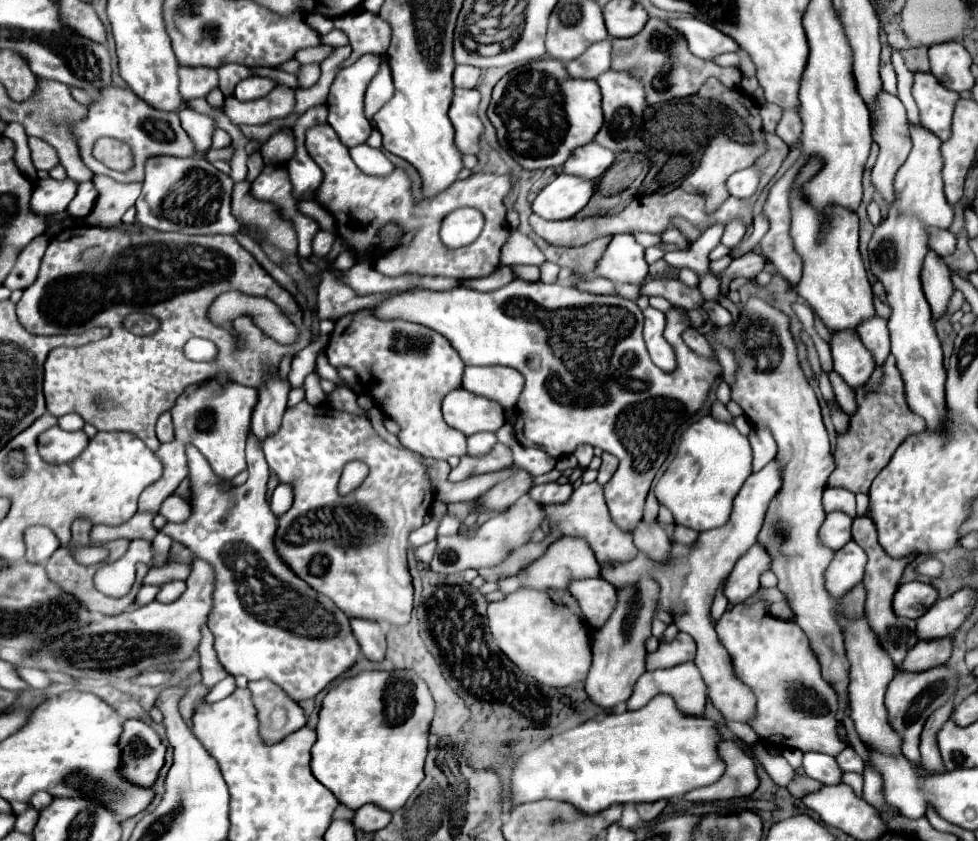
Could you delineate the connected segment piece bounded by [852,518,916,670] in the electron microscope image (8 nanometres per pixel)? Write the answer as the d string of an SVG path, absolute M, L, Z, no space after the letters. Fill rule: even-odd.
M856 518L852 524L852 540L858 542L864 552L868 554L868 564L866 564L866 572L864 572L864 586L868 590L868 598L866 598L866 618L870 628L874 630L874 634L878 636L878 642L882 644L882 648L888 652L888 656L894 662L894 668L898 670L898 666L902 664L902 660L906 658L908 650L912 648L912 644L916 642L914 636L902 628L900 618L894 614L892 610L892 598L898 590L898 580L906 568L908 562L912 562L914 558L902 558L902 560L894 560L890 556L884 554L882 546L878 544L878 534L876 534L876 526L872 524L870 518Z

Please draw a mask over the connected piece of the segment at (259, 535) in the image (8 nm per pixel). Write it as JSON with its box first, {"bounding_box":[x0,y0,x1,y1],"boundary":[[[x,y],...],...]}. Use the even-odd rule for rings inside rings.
{"bounding_box":[162,434,360,702],"boundary":[[[250,434],[250,438],[247,439],[245,452],[250,476],[244,486],[234,488],[210,470],[208,460],[194,446],[188,446],[186,456],[190,468],[192,516],[182,524],[166,524],[162,532],[166,532],[172,540],[188,546],[196,558],[208,560],[216,570],[214,610],[208,620],[208,628],[214,634],[214,650],[226,672],[232,676],[244,674],[248,680],[268,678],[274,684],[278,684],[292,700],[300,702],[314,698],[336,676],[348,670],[360,656],[360,646],[350,630],[348,616],[338,606],[334,606],[330,598],[316,594],[276,554],[276,516],[272,514],[266,502],[266,482],[270,472],[263,450],[256,442],[254,434]]]}

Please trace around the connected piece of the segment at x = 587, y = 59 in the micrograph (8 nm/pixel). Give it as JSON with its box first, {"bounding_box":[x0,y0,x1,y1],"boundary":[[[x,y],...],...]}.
{"bounding_box":[566,38,612,80],"boundary":[[[606,38],[602,42],[596,42],[594,46],[590,46],[580,58],[568,62],[566,68],[572,78],[596,80],[602,72],[610,70],[610,64],[612,64],[612,42],[610,42],[610,38]]]}

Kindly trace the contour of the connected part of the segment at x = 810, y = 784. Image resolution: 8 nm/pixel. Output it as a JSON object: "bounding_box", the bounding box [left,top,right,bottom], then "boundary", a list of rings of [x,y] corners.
{"bounding_box":[788,768,822,798],"boundary":[[[802,768],[796,770],[796,772],[798,772],[798,778],[788,786],[788,790],[790,790],[792,796],[796,796],[796,798],[804,798],[804,796],[808,796],[808,794],[812,794],[812,792],[818,792],[818,790],[822,788],[820,782],[808,780],[808,776],[802,772]]]}

